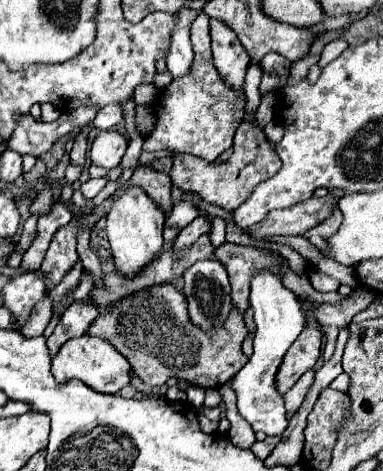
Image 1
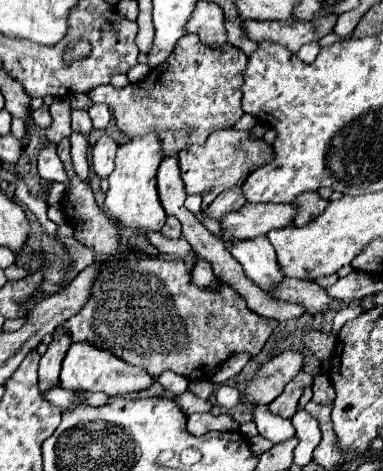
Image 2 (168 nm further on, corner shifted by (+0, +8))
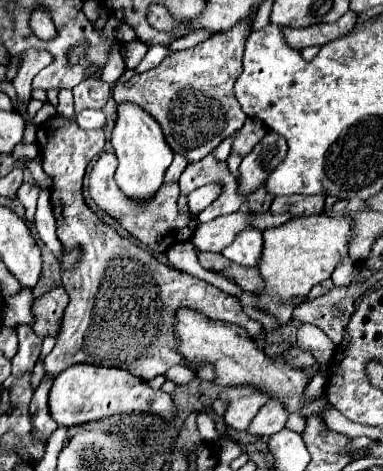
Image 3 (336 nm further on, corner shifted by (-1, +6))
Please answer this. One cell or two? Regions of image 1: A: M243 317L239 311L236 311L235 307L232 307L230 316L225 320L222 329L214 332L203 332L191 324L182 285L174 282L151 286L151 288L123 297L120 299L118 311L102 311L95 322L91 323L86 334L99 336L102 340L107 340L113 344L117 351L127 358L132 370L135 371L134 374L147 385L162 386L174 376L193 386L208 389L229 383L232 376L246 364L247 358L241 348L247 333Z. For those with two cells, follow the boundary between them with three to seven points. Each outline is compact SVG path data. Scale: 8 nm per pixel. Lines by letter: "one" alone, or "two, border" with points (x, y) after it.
A: one

